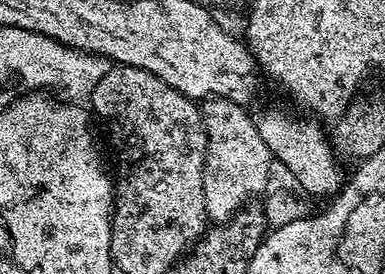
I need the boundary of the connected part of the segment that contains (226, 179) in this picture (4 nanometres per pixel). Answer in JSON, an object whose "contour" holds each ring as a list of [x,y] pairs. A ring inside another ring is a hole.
{"contour":[[[209,98],[201,106],[204,127],[207,131],[206,159],[203,161],[204,211],[205,216],[214,223],[230,221],[243,206],[249,204],[251,199],[256,198],[254,196],[265,194],[271,182],[270,167],[274,165],[274,158],[266,143],[263,142],[262,135],[258,132],[253,114],[250,115],[248,111],[245,106],[228,98]],[[214,131],[224,131],[224,135],[228,135],[228,131],[232,131],[230,135],[236,135],[236,137],[244,137],[244,135],[252,137],[248,143],[242,143],[242,139],[240,139],[236,143],[222,145],[226,149],[226,155],[224,155],[226,163],[222,163],[222,165],[226,165],[226,173],[220,173],[218,143],[216,143],[216,153],[214,153],[214,139],[212,139]],[[250,162],[252,162],[252,175],[246,171],[246,164]]]}

